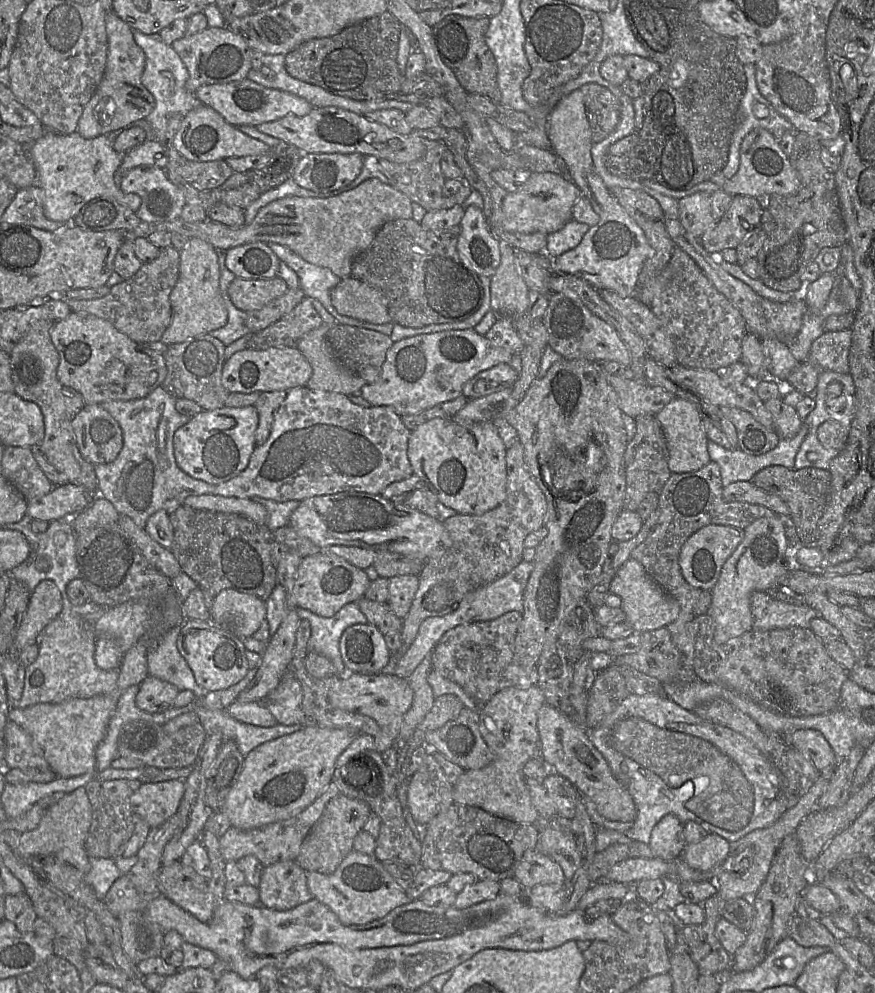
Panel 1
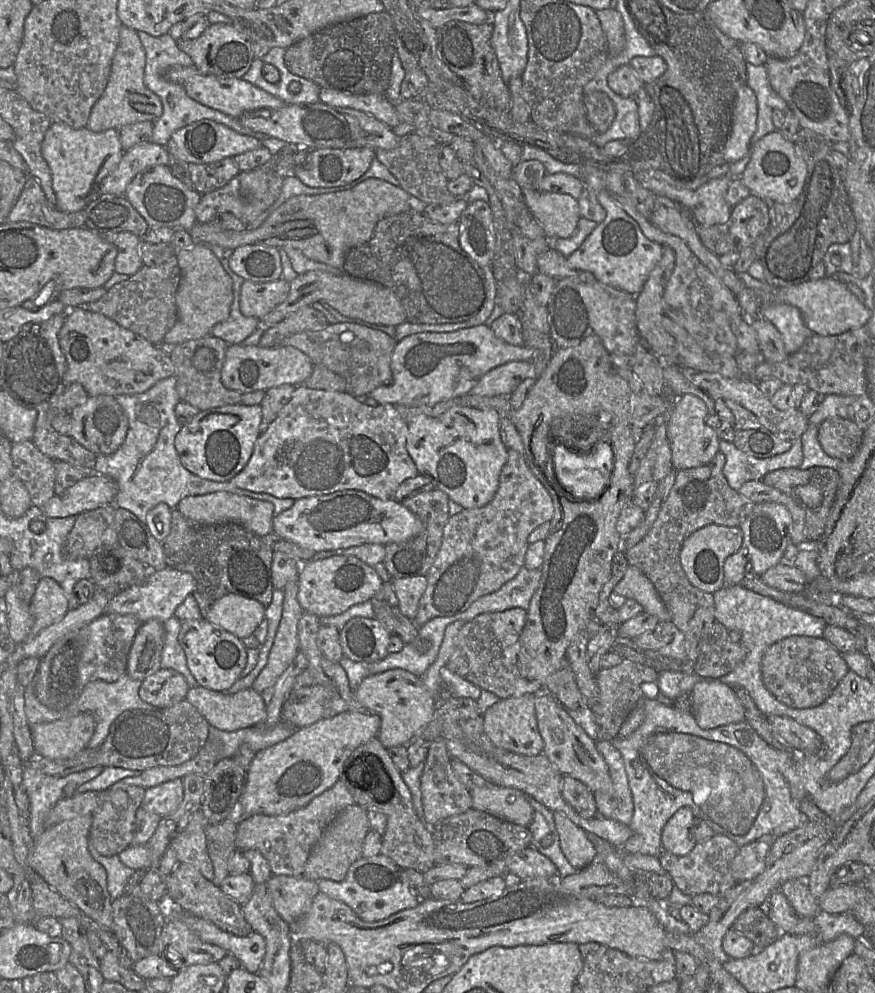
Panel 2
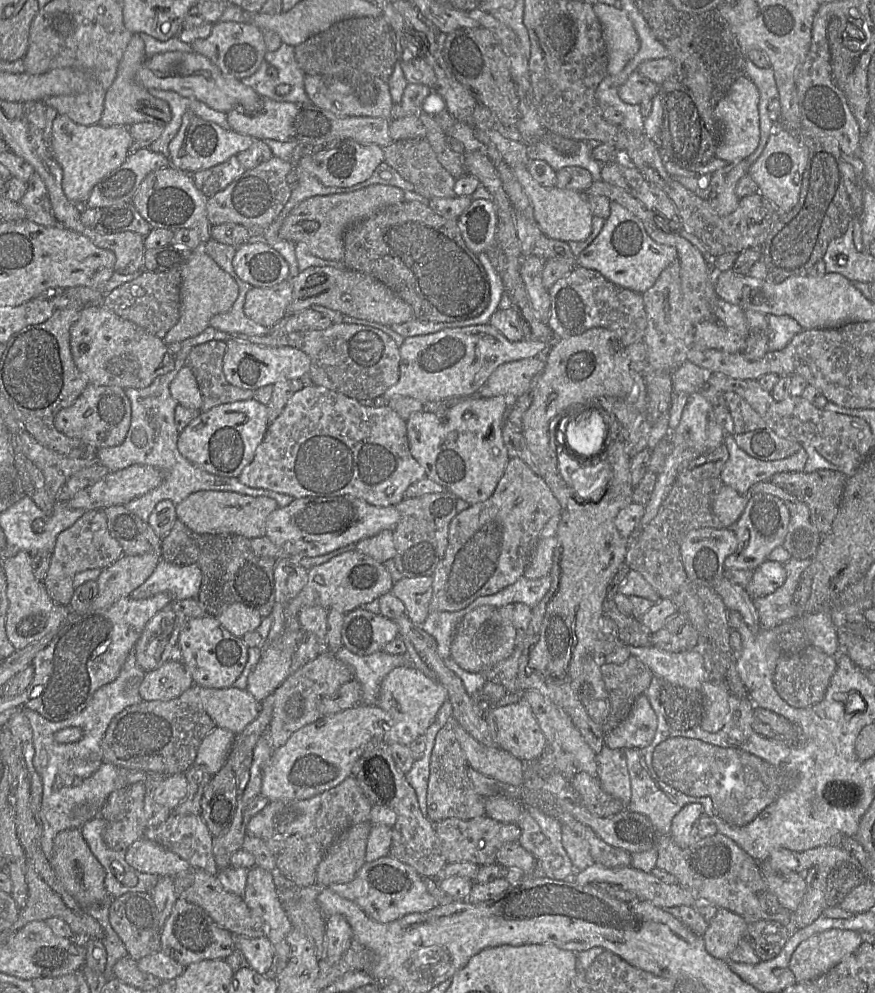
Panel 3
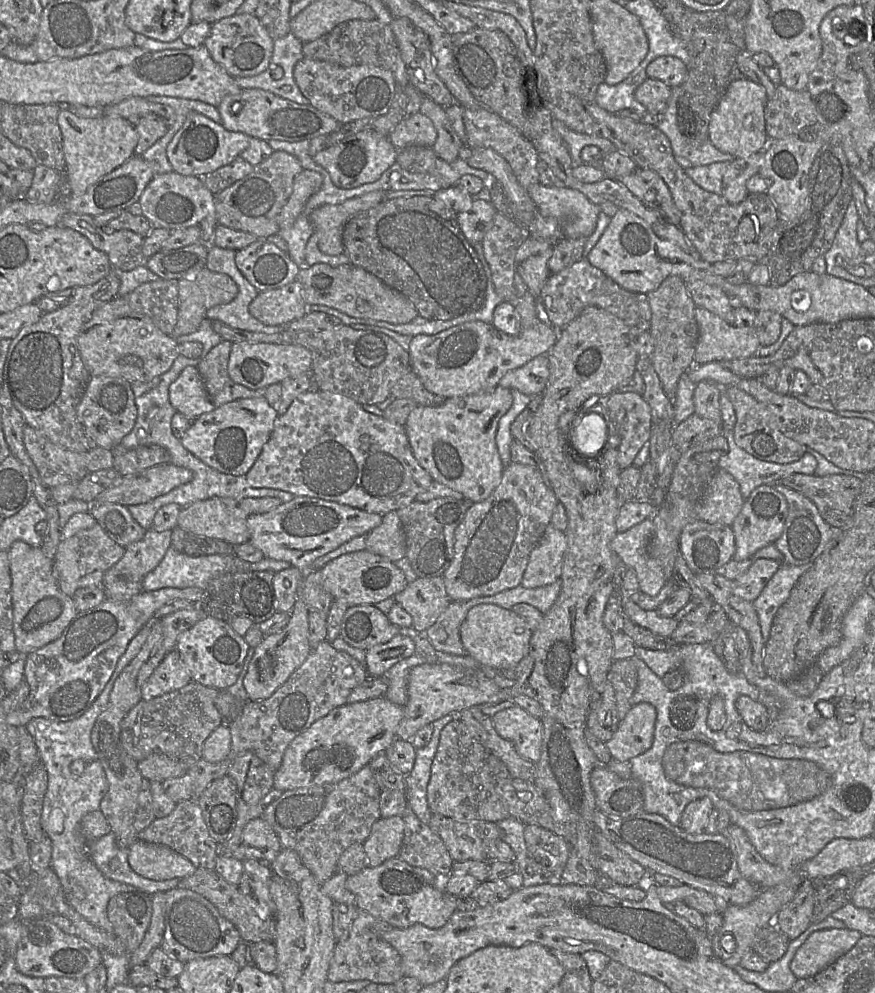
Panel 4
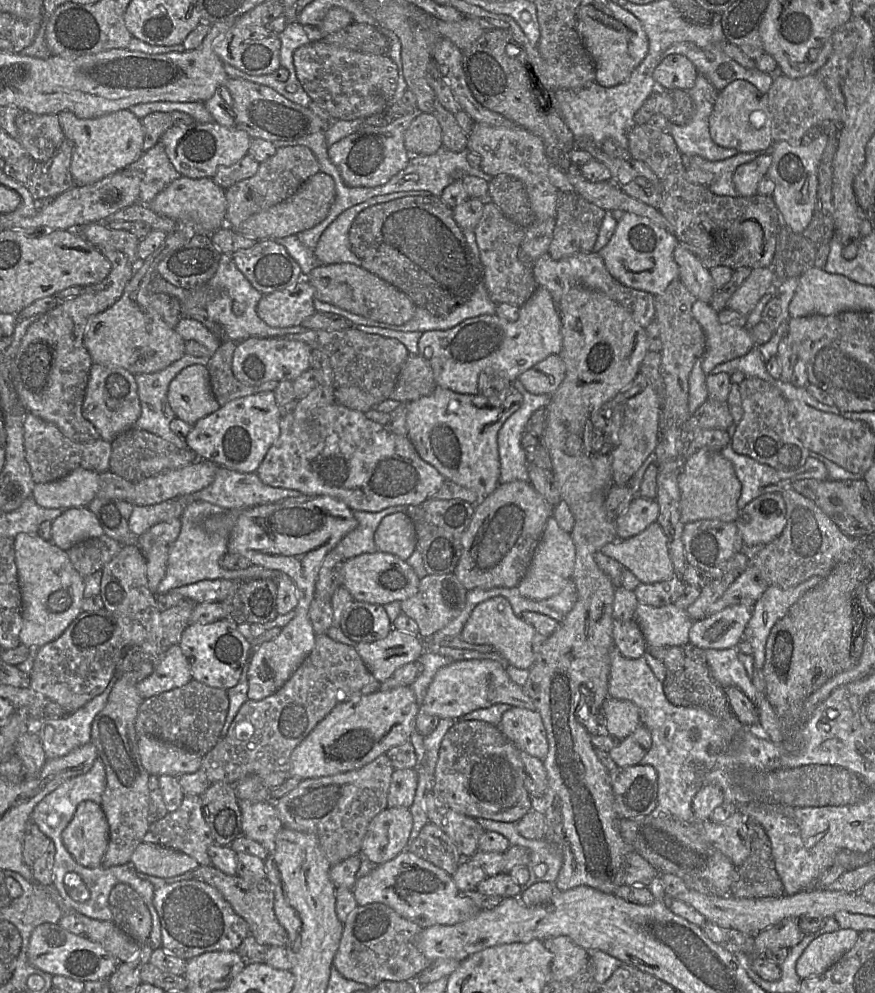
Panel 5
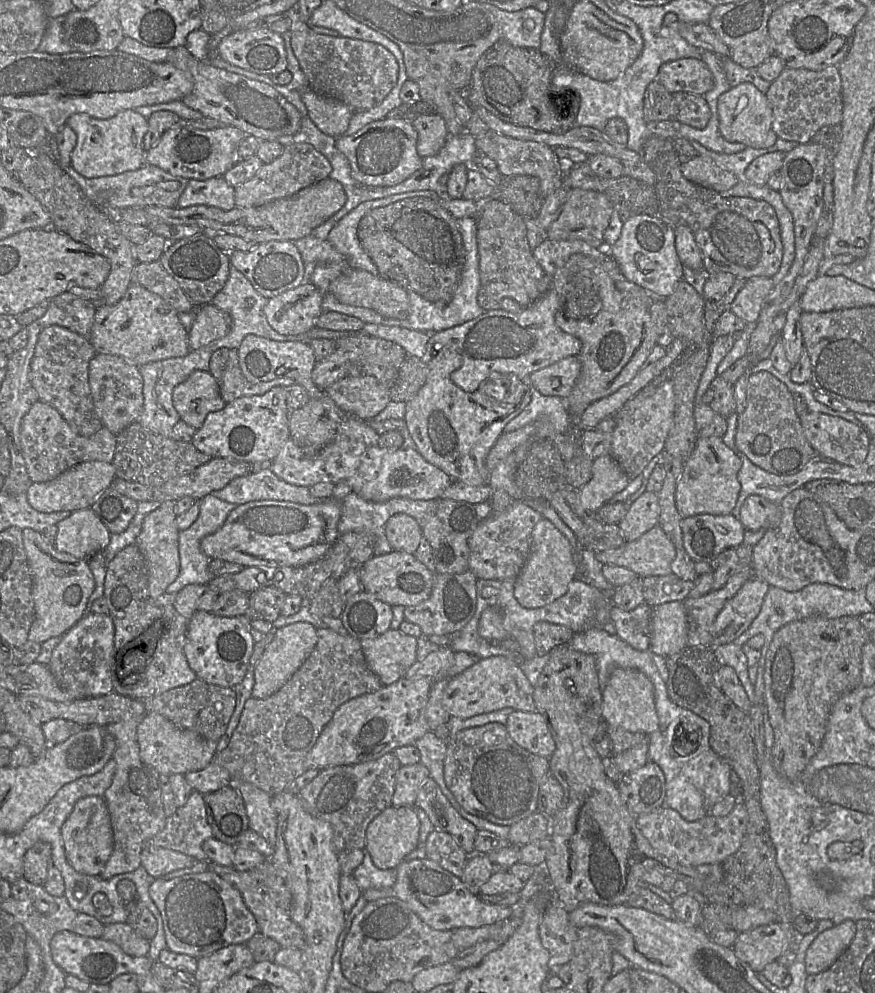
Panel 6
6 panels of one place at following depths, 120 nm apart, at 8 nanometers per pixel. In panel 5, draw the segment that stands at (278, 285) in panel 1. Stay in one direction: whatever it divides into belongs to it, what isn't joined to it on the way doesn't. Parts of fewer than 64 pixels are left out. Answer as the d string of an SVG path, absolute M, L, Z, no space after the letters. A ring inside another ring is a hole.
M301 279L292 286L263 295L256 312L271 327L298 326L316 312L314 300L314 288Z

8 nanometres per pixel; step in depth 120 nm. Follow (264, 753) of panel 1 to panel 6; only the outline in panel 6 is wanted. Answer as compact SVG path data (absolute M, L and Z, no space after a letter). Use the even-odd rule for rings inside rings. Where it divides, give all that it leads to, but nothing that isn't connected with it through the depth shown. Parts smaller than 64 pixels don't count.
M401 677L379 690L360 695L336 709L306 758L307 769L323 770L337 765L350 765L375 760L398 747L414 745L429 732L426 706L435 679Z

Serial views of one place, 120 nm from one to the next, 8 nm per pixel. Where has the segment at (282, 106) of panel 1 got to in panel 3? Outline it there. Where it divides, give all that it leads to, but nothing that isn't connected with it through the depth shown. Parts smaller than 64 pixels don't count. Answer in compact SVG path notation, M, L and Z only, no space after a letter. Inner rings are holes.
M165 52L146 58L136 73L136 81L146 89L174 91L183 97L195 98L213 110L227 113L242 106L244 114L253 115L262 107L262 97L240 80L225 76L207 57L191 52Z

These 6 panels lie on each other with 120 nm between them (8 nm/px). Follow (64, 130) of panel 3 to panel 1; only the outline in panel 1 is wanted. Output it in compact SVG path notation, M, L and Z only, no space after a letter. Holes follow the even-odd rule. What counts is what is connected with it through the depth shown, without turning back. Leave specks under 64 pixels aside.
M47 130L35 142L27 146L27 152L36 168L37 183L44 191L43 210L49 220L61 223L72 223L82 207L90 200L100 197L113 197L118 203L136 212L142 199L135 193L124 193L118 183L118 171L122 164L122 155L115 151L112 140L106 135L92 139L82 137L78 132L61 134Z

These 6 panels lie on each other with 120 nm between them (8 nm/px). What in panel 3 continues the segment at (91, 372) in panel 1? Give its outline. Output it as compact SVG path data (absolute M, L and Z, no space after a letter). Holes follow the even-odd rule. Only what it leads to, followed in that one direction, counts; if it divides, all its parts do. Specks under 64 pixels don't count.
M101 304L82 308L79 319L70 328L70 347L74 363L84 374L88 384L98 386L143 389L151 385L156 377L172 371L175 367L175 356L168 350L163 339L121 318Z

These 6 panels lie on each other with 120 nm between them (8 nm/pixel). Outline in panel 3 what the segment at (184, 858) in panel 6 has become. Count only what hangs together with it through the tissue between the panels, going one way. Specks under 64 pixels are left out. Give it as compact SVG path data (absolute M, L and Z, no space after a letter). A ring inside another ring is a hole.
M141 837L126 850L126 862L142 873L174 877L191 868L191 865L177 854L155 841Z

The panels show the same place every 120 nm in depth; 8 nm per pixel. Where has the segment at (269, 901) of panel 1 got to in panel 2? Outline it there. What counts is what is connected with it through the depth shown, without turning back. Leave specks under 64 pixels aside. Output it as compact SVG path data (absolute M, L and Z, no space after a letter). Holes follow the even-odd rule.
M271 875L266 882L273 907L289 925L304 915L313 903L314 897L320 892L317 881L304 876Z

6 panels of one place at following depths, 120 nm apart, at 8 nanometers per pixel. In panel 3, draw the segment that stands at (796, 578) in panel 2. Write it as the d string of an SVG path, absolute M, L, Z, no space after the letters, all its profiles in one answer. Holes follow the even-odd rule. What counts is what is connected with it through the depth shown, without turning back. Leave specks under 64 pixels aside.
M766 560L753 571L745 590L753 599L760 598L781 587L786 577L787 573L782 563Z

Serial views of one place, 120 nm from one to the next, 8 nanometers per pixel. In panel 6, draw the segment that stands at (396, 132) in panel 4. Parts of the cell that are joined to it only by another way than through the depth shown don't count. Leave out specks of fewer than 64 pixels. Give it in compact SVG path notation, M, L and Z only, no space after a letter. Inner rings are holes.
M439 114L420 115L412 125L418 132L416 149L421 158L436 155L445 145L448 131Z

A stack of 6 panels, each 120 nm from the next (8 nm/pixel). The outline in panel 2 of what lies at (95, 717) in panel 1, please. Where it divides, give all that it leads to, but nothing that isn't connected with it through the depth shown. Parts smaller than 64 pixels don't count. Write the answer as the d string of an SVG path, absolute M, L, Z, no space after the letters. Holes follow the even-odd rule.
M84 712L66 719L39 723L31 727L34 751L49 759L68 759L87 748L96 721Z

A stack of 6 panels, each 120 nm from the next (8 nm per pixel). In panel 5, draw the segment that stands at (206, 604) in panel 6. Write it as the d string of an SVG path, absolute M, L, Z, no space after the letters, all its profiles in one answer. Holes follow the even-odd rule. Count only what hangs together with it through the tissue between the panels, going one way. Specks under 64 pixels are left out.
M183 598L178 605L161 613L163 646L170 647L180 643L182 633L189 625L189 618L196 604L192 599Z

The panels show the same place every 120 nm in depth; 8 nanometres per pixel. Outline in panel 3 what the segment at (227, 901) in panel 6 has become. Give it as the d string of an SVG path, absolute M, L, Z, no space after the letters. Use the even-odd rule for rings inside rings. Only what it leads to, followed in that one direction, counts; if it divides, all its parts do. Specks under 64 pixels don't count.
M177 898L162 929L160 947L162 952L165 954L171 953L171 956L175 961L183 967L186 967L202 960L225 959L234 949L234 935L231 932L217 925L200 906L184 899Z

